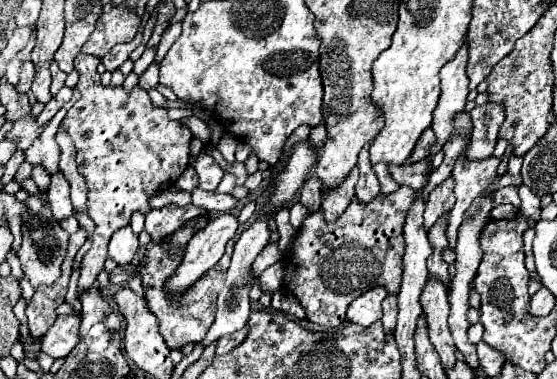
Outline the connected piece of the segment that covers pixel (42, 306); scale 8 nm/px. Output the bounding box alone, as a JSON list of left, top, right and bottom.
[27,230,87,338]

